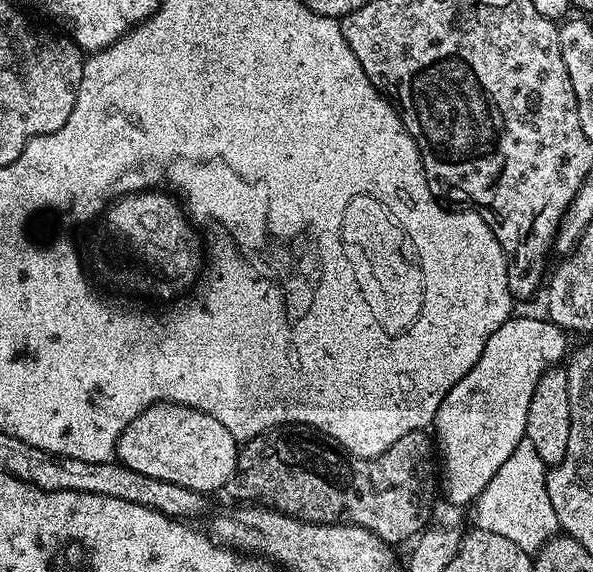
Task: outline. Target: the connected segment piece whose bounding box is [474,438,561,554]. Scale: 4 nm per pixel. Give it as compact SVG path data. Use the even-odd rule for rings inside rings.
M523 439L516 448L516 452L510 454L510 458L503 462L501 468L489 480L489 484L482 490L480 496L475 498L476 508L475 527L482 530L490 530L490 534L502 534L502 538L510 538L514 546L529 554L536 554L548 540L561 531L558 514L554 514L554 506L550 506L550 494L546 494L545 473L536 472L545 467L542 458L538 458L538 450L534 450L534 442Z

